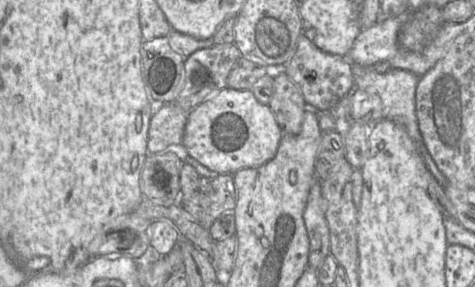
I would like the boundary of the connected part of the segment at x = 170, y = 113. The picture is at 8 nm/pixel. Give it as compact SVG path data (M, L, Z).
M165 103L150 119L147 149L157 154L166 150L179 151L180 157L187 157L182 147L188 113L176 103Z

